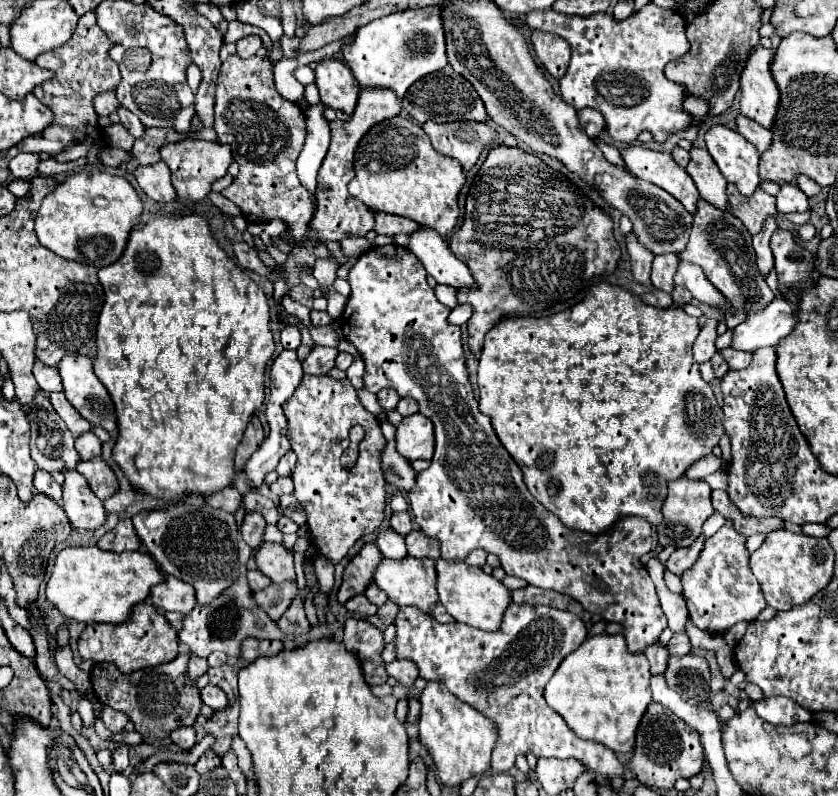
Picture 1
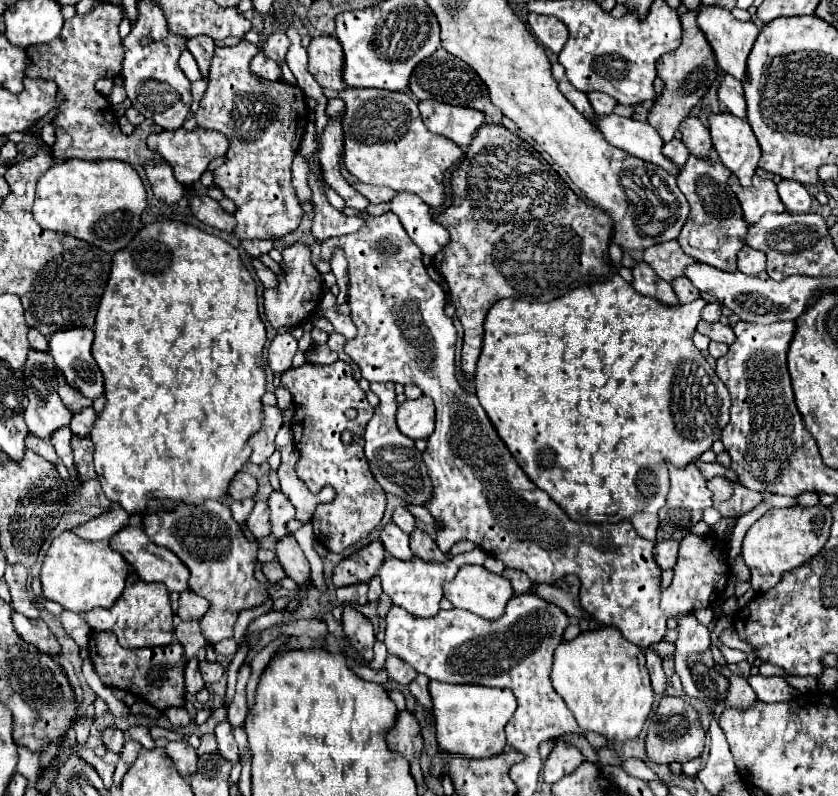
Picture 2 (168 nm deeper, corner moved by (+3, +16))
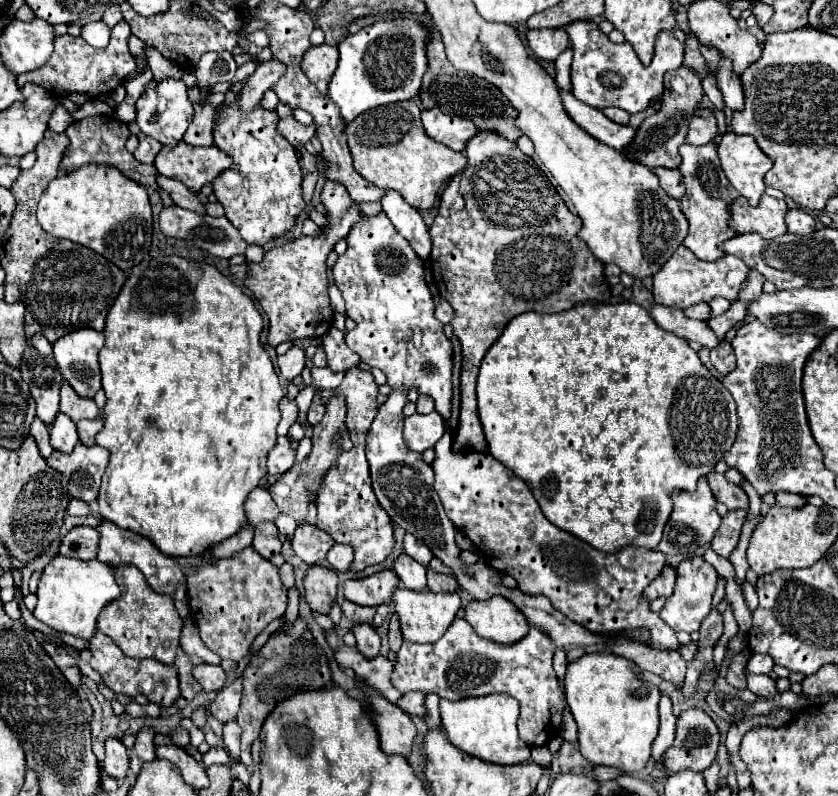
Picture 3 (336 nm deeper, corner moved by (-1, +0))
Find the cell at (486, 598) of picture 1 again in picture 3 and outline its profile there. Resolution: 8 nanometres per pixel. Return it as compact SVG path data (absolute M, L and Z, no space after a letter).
M493 596L485 602L473 600L465 610L465 620L481 638L505 646L519 642L529 632L525 614L501 596Z

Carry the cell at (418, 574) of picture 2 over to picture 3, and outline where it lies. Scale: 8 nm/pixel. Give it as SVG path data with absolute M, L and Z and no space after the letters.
M399 588L395 592L393 604L395 604L395 612L401 618L403 638L409 642L437 642L445 634L449 624L455 620L461 608L461 600L457 594L455 596L435 596L433 592L407 592L405 588Z

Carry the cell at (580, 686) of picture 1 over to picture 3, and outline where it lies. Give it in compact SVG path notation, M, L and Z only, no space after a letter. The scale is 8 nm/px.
M611 652L583 654L569 664L565 688L569 708L577 722L579 752L593 766L613 766L625 774L635 774L645 768L659 728L659 688L651 688L631 660Z

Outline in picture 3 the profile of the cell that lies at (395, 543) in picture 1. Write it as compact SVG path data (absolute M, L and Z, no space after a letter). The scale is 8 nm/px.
M401 554L393 568L403 582L403 588L423 592L427 590L427 568L415 560L411 560L407 554Z

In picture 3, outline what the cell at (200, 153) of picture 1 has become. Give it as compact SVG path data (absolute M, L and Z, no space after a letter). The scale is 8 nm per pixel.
M179 142L175 148L163 146L159 156L155 158L155 168L159 174L175 180L179 178L179 182L183 182L195 194L201 190L201 186L213 182L229 166L231 166L231 158L217 146L189 146L187 142Z

